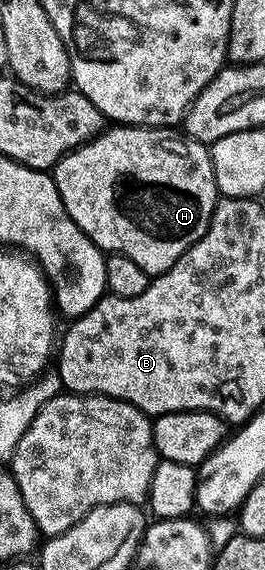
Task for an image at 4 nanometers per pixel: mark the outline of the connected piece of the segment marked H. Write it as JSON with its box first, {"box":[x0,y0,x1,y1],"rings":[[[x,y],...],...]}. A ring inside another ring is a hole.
{"box":[54,127,220,275],"rings":[[[170,127],[107,128],[54,165],[56,190],[71,220],[110,255],[132,259],[147,275],[167,273],[204,236],[220,194],[209,148]]]}

